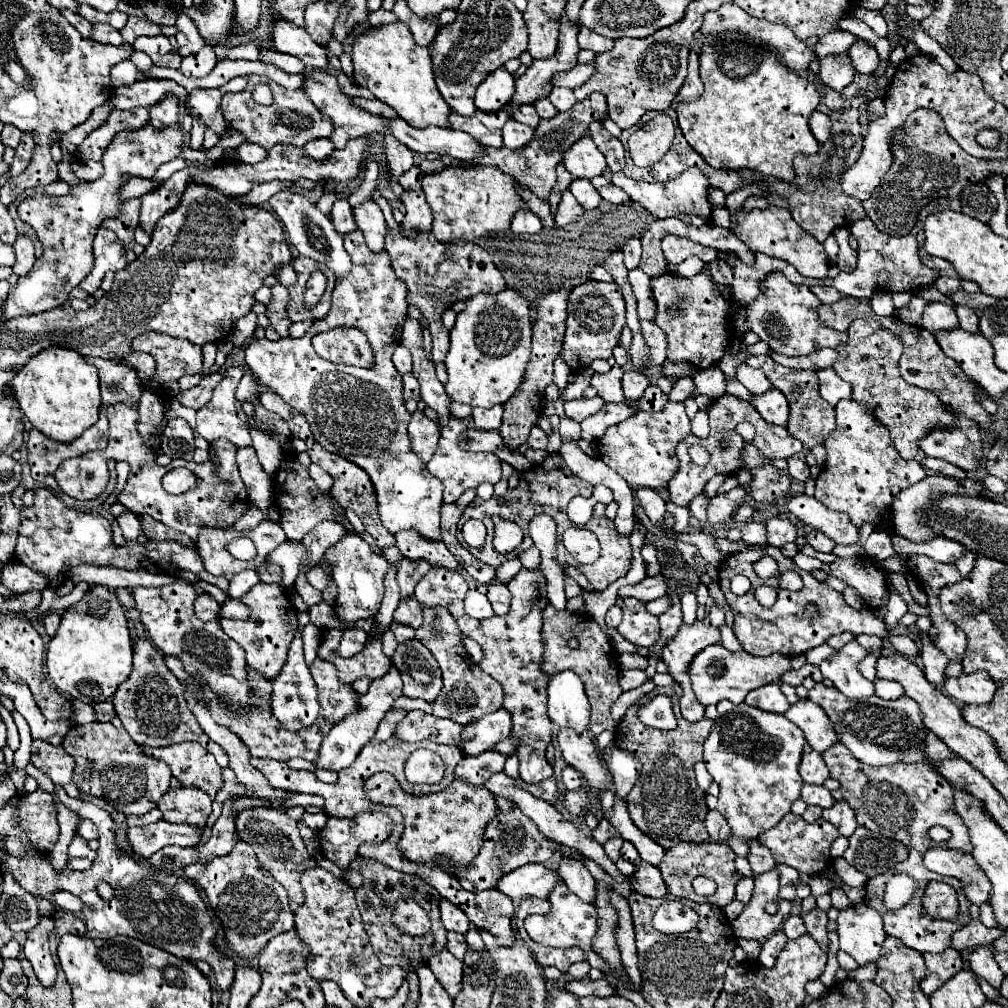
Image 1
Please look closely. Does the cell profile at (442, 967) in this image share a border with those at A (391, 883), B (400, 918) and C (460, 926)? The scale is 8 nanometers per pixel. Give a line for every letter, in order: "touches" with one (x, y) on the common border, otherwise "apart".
A: touches (434, 954)
B: apart
C: apart

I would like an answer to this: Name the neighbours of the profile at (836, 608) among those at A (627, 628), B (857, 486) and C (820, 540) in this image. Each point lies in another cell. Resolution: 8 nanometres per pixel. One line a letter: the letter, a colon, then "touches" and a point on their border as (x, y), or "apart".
A: apart
B: apart
C: apart

